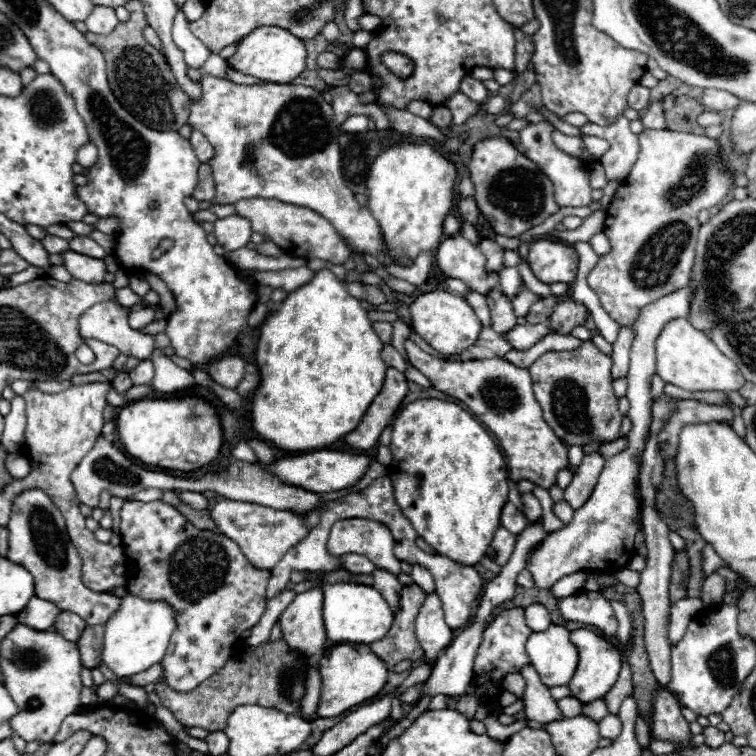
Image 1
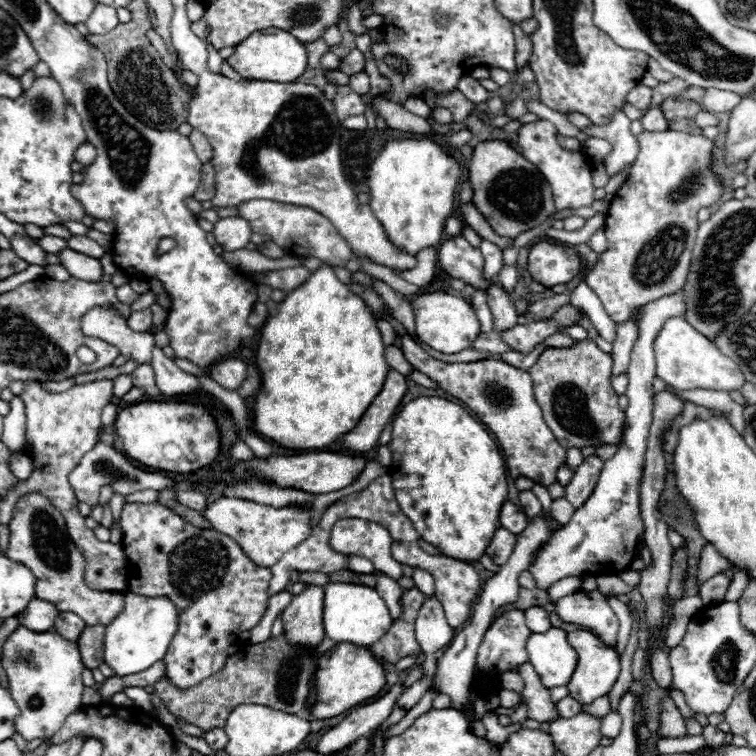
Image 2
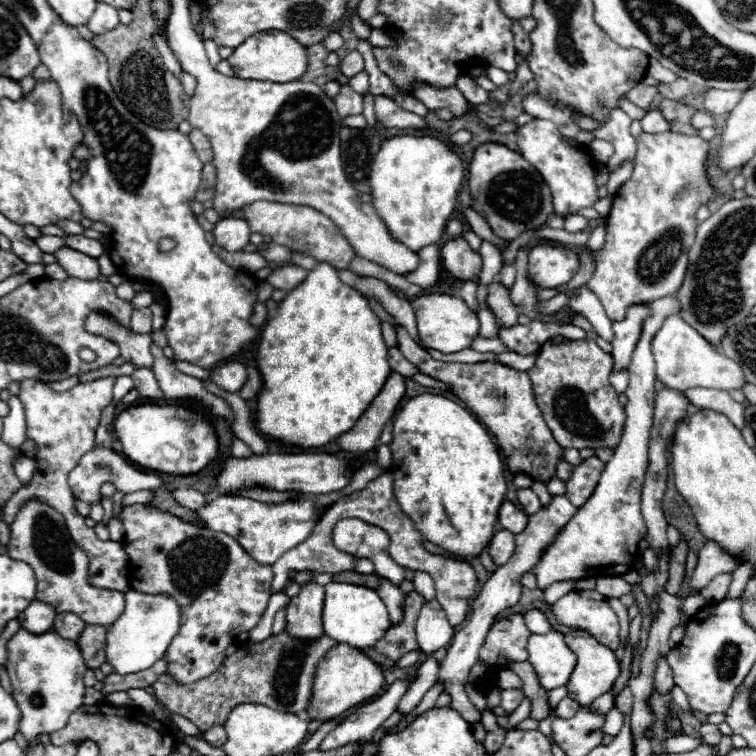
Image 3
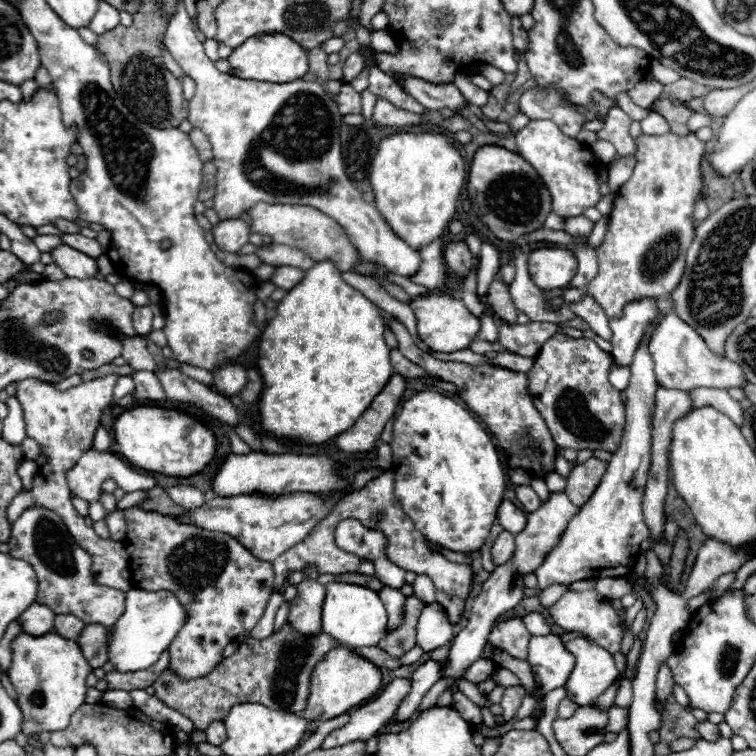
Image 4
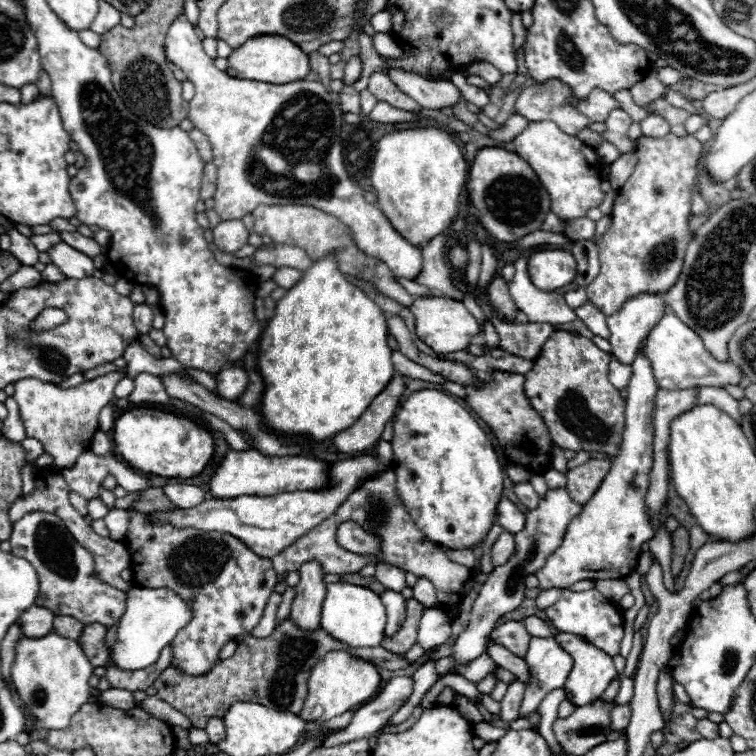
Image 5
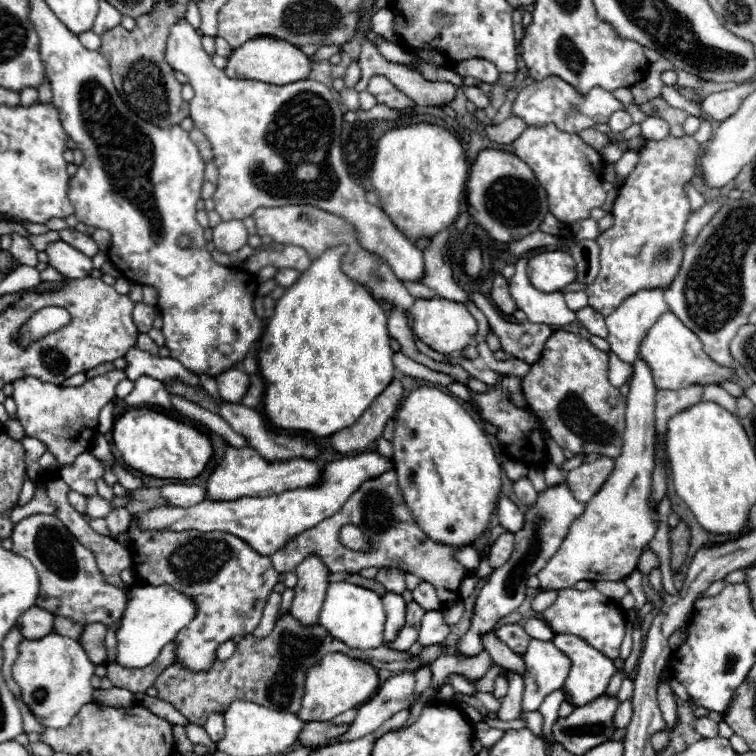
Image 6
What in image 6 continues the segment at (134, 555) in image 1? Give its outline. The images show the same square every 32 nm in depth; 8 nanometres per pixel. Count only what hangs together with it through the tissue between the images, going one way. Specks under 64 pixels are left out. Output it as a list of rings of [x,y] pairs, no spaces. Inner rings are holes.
[[[132,522],[128,534],[138,580],[150,586],[170,584],[186,596],[192,596],[196,602],[196,618],[174,640],[176,662],[194,672],[208,670],[216,660],[216,648],[220,644],[236,634],[246,636],[254,632],[268,596],[280,582],[270,556],[256,554],[242,538],[226,532],[140,532]]]

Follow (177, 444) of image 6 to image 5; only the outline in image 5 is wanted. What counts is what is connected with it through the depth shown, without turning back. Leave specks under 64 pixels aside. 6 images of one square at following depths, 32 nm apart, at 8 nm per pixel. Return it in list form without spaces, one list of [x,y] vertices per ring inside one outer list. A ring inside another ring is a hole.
[[[138,408],[124,412],[112,428],[112,438],[116,442],[116,452],[128,462],[130,466],[166,478],[192,478],[204,470],[208,460],[214,454],[214,440],[208,430],[204,430],[194,420],[184,416],[152,410],[152,408]]]

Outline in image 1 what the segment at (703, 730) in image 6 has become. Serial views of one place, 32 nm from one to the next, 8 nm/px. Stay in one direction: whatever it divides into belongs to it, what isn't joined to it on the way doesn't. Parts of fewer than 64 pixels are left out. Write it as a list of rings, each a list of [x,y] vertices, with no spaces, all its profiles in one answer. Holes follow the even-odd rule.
[[[706,726],[704,736],[706,736],[706,746],[710,746],[710,748],[720,748],[724,744],[724,732],[720,732],[714,726]]]

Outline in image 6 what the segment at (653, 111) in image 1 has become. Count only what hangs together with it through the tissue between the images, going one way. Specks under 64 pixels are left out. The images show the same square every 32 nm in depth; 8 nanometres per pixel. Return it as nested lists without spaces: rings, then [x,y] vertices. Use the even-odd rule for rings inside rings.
[[[648,116],[642,124],[642,136],[646,140],[662,140],[668,136],[668,124],[662,120],[662,118],[654,118],[654,116]]]

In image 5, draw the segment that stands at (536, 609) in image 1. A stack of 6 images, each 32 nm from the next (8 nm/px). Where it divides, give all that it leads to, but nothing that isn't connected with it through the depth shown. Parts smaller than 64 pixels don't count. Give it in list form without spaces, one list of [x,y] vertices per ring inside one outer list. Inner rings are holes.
[[[538,616],[526,618],[526,620],[524,620],[524,626],[526,626],[526,632],[528,632],[530,636],[534,636],[534,638],[548,638],[548,636],[552,636],[550,626],[548,626],[542,618],[538,618]]]

